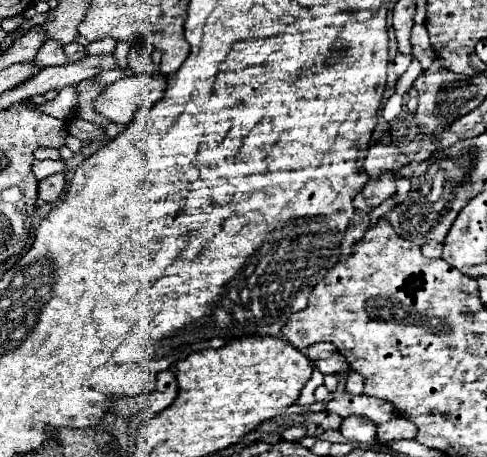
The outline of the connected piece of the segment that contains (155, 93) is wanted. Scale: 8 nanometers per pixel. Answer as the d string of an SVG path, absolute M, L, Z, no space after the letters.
M163 75L123 77L101 91L93 109L111 123L127 125L139 107L151 107L163 95Z

